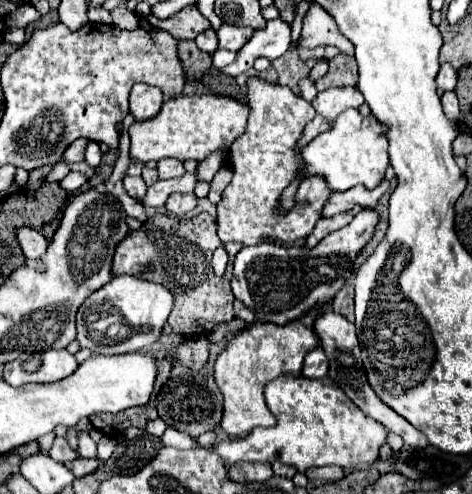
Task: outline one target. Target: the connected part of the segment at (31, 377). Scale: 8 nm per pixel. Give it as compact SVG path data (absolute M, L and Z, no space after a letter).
M46 350L36 354L22 354L4 366L4 380L10 386L24 386L26 382L58 382L78 368L76 358L68 350Z

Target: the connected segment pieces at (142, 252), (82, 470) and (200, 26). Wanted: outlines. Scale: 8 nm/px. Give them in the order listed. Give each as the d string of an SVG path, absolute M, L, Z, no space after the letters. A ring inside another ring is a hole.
M204 212L190 220L156 214L148 218L142 224L142 228L128 232L128 236L116 246L112 272L140 276L144 280L166 286L174 294L174 308L168 318L168 324L178 336L192 340L198 336L206 336L216 324L230 322L234 318L232 310L234 294L230 290L230 280L232 280L232 262L240 248L242 244L222 244L216 234L216 222L212 220L212 216ZM218 246L226 248L230 256L228 270L222 278L214 276L210 266L212 254Z
M76 458L76 460L72 460L72 462L66 464L66 466L68 466L68 470L70 470L76 478L82 478L82 476L92 474L92 472L98 468L98 464L100 464L98 458L94 458L94 460L88 460L88 458Z
M186 6L180 12L176 12L170 18L156 18L156 16L148 16L146 22L152 28L160 28L170 32L176 40L194 40L194 36L198 36L200 32L204 32L206 28L210 28L210 22L200 14L200 10L196 6Z

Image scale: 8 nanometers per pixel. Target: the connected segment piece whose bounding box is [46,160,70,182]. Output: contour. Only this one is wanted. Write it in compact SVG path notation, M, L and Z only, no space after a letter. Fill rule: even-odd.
M60 160L58 164L54 164L54 166L52 166L52 172L48 174L48 178L46 178L46 180L48 180L48 182L60 182L68 172L70 172L70 170L68 170L66 162L62 162L62 160Z

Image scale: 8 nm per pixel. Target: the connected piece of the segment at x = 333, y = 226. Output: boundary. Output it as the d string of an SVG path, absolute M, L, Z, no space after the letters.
M356 206L356 208L348 210L348 212L336 214L336 216L332 216L332 218L322 218L322 220L318 220L316 228L312 230L312 234L310 234L310 236L308 236L308 240L306 240L306 246L308 246L308 248L310 248L310 246L316 246L316 244L318 244L324 236L328 236L330 232L340 230L342 226L350 224L350 220L352 220L360 210L362 210L362 208L360 208L360 206Z

